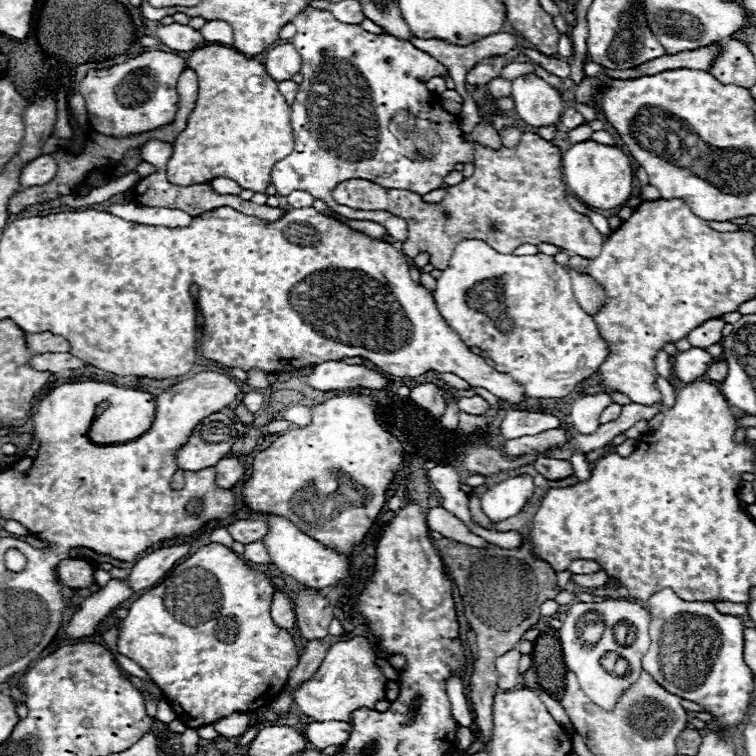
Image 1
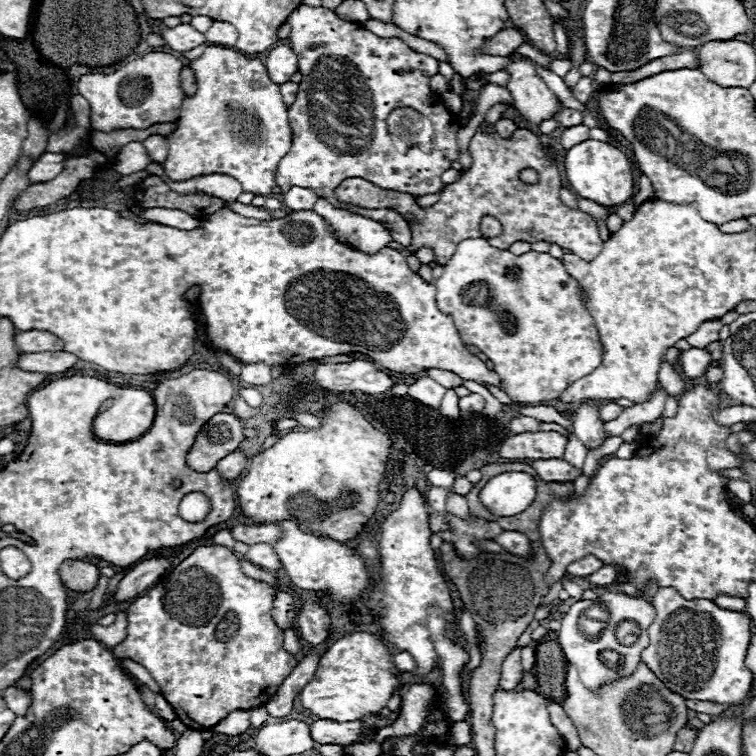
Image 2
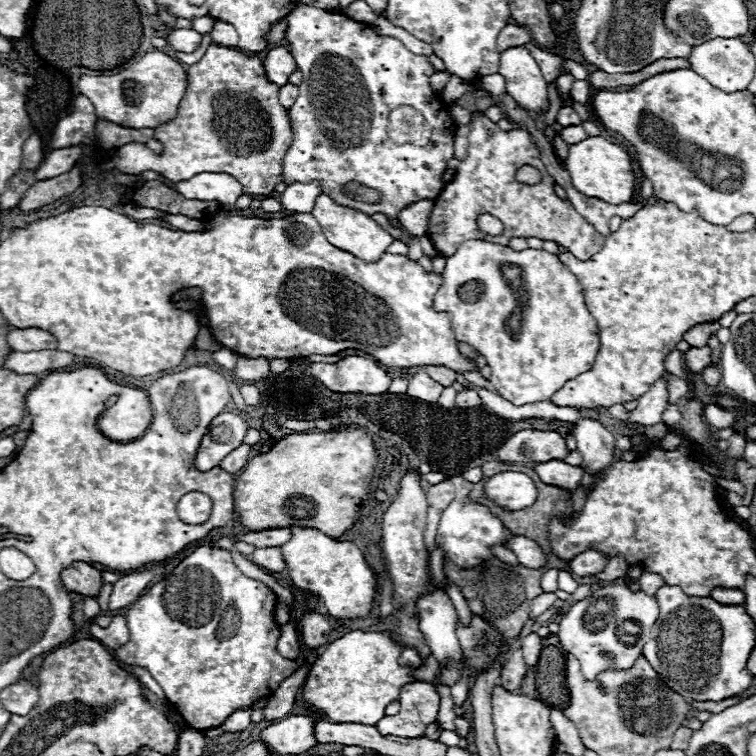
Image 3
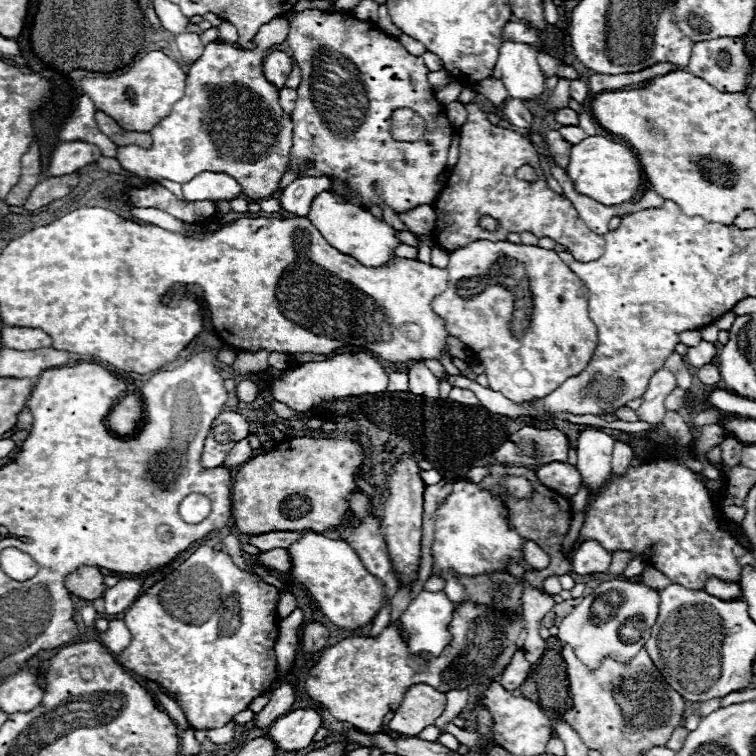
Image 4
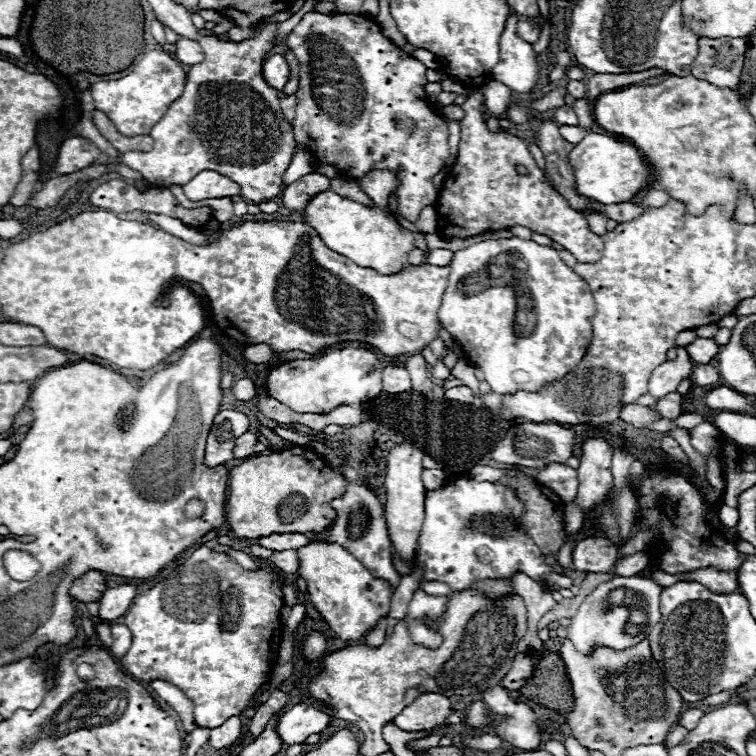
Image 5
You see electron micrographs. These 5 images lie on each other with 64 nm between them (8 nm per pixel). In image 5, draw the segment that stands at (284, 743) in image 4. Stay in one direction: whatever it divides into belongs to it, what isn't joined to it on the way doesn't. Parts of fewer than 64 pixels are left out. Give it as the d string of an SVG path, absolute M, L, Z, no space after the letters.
M296 704L286 710L278 722L278 734L286 746L304 742L310 734L320 734L330 724L326 712L316 710L310 704Z

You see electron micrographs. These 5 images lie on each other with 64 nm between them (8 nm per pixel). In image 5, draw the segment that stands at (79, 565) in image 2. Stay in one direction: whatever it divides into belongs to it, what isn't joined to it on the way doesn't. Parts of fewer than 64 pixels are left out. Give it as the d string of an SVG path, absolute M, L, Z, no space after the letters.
M88 570L80 580L74 582L74 586L70 588L70 596L78 602L98 602L106 590L106 576L98 570Z

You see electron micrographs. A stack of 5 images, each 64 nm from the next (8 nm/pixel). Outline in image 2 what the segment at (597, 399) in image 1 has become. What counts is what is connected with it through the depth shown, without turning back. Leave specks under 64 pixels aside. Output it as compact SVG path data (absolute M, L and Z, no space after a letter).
M584 402L580 410L574 412L574 434L576 438L586 446L586 450L596 450L604 444L606 432L604 432L604 422L598 416L598 406L602 402Z

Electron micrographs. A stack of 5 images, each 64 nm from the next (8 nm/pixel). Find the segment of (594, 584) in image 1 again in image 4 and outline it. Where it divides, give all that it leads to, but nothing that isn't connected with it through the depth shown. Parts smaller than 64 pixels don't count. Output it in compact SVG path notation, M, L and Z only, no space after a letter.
M618 550L618 552L614 552L614 558L612 558L612 566L610 566L610 570L608 570L608 574L614 574L614 576L618 576L618 574L622 574L624 572L624 568L628 566L628 562L632 560L632 552L626 552L626 550Z

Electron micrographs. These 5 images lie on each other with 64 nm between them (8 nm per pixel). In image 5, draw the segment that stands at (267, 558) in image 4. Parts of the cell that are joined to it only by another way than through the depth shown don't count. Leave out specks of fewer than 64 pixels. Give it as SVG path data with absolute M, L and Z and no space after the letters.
M284 550L284 552L274 552L272 558L268 558L270 564L274 564L278 570L286 574L296 574L300 568L300 558L298 550Z

